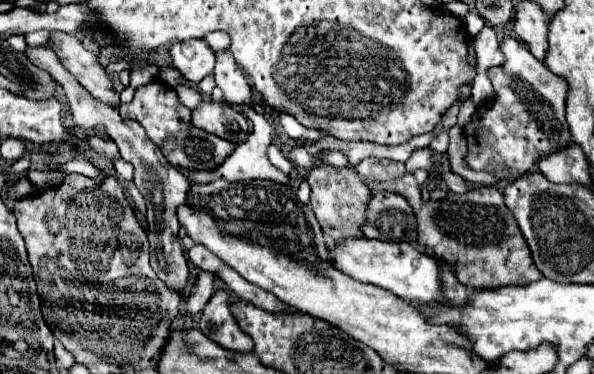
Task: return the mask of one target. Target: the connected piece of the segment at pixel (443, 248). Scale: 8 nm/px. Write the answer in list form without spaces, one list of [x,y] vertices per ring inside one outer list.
[[[404,173],[404,177],[396,181],[368,181],[364,179],[364,185],[372,191],[390,191],[406,197],[410,201],[410,207],[414,209],[416,215],[416,243],[420,247],[430,247],[434,251],[434,257],[438,261],[450,263],[456,269],[456,279],[470,287],[470,289],[494,289],[502,285],[528,285],[532,281],[538,281],[542,273],[536,269],[536,265],[530,259],[530,249],[516,225],[514,215],[510,209],[504,205],[504,197],[498,189],[494,187],[476,187],[472,191],[466,191],[462,195],[448,193],[442,201],[424,201],[420,195],[420,185],[416,183],[414,175]]]

